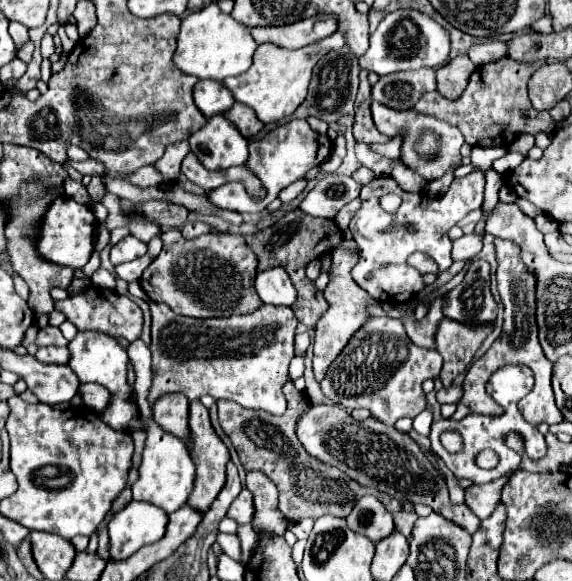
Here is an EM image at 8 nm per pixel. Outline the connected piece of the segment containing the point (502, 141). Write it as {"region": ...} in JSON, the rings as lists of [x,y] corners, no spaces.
{"region":[[[510,57],[486,63],[472,73],[470,83],[460,99],[448,101],[438,91],[424,93],[420,97],[420,101],[416,103],[416,111],[424,111],[424,115],[432,115],[436,119],[442,119],[442,121],[456,125],[462,131],[462,135],[466,137],[466,143],[472,147],[474,145],[508,147],[524,131],[528,131],[528,133],[538,133],[538,131],[552,133],[556,123],[550,117],[550,113],[544,111],[544,115],[540,115],[540,111],[532,111],[532,105],[528,103],[528,79],[544,63],[546,61],[520,63],[520,61],[514,61]]]}

